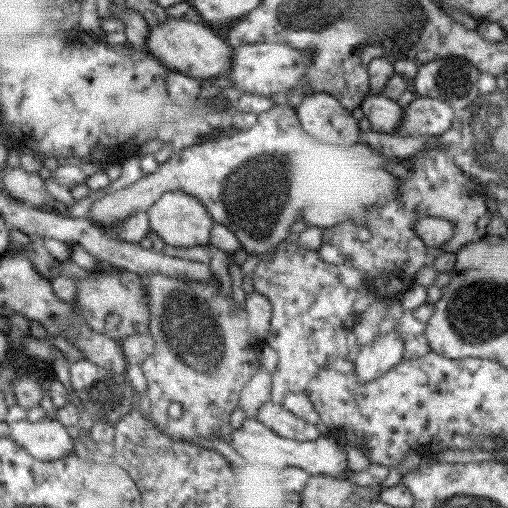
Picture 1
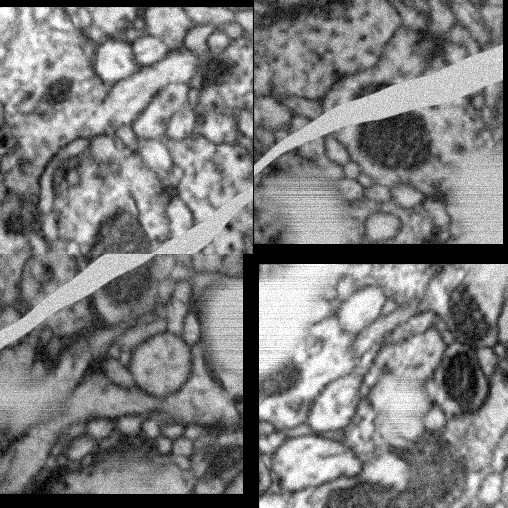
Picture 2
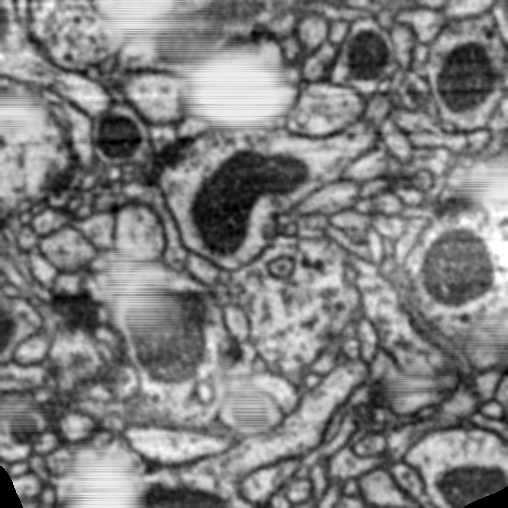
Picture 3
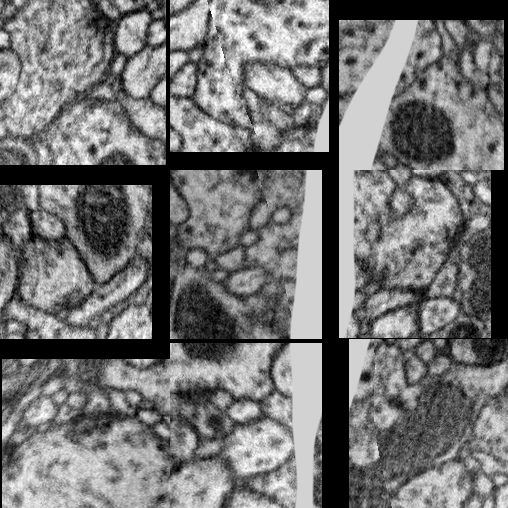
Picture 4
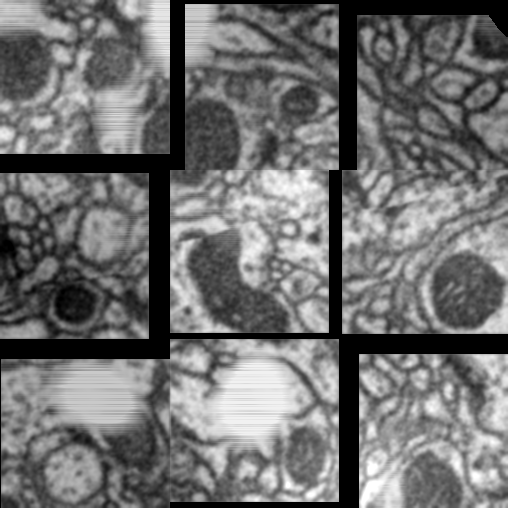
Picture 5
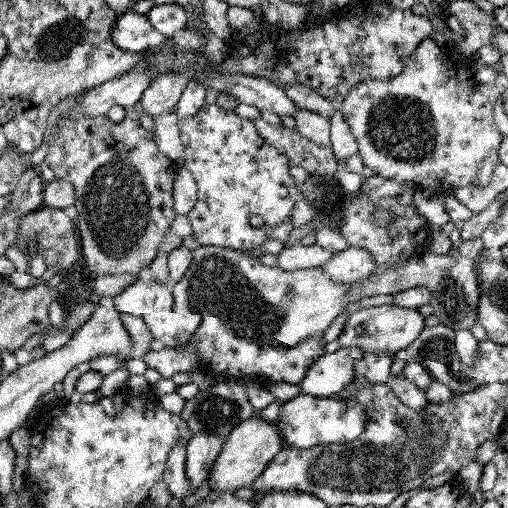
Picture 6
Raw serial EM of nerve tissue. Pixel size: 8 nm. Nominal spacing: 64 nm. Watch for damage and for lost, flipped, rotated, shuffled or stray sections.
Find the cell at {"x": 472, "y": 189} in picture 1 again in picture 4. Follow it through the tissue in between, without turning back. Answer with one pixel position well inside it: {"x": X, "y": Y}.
{"x": 403, "y": 253}

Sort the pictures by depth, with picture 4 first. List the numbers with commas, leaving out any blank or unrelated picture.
4, 1, 2, 6, 3, 5

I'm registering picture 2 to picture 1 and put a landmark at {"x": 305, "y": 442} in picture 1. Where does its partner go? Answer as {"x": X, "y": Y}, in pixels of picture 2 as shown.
{"x": 176, "y": 82}

